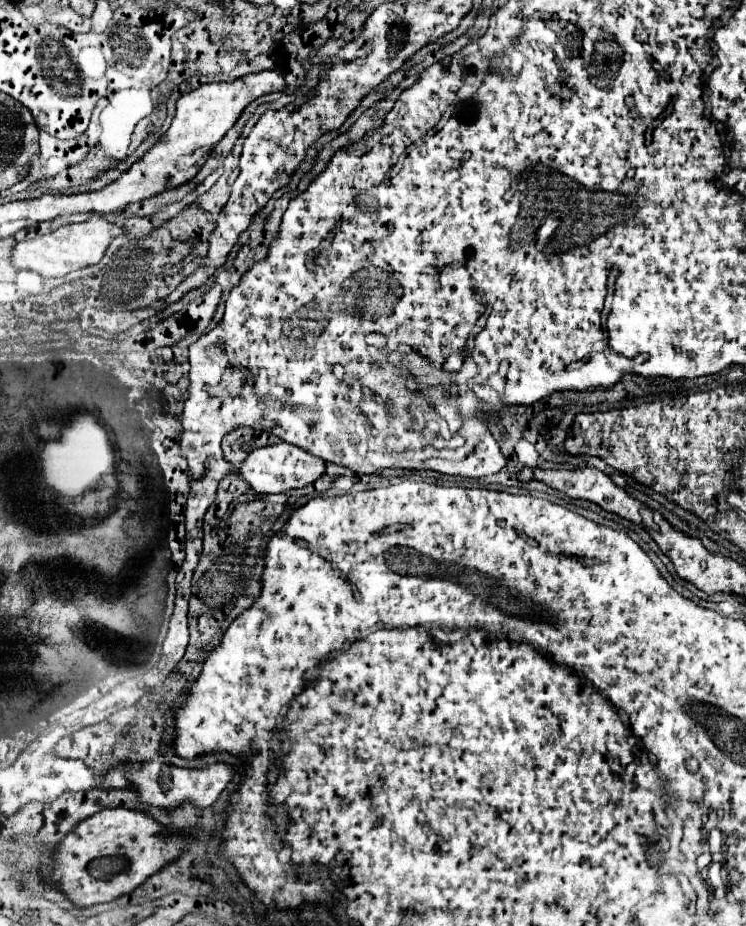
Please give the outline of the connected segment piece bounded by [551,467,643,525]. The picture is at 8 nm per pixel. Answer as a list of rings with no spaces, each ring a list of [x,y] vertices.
[[[551,469],[551,487],[563,491],[569,497],[585,499],[601,505],[605,511],[617,513],[637,525],[643,523],[639,513],[639,501],[635,501],[627,491],[617,487],[603,471],[599,469],[573,469],[561,471]]]

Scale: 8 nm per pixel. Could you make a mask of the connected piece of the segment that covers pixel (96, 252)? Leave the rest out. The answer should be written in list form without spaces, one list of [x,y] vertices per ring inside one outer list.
[[[95,215],[89,221],[83,223],[71,223],[63,225],[47,235],[39,235],[29,241],[21,241],[13,247],[11,251],[11,263],[17,269],[29,269],[37,271],[43,277],[63,277],[75,269],[81,269],[91,263],[99,263],[107,245],[111,243],[113,237],[121,235],[123,229],[115,223],[107,223],[103,217]]]

